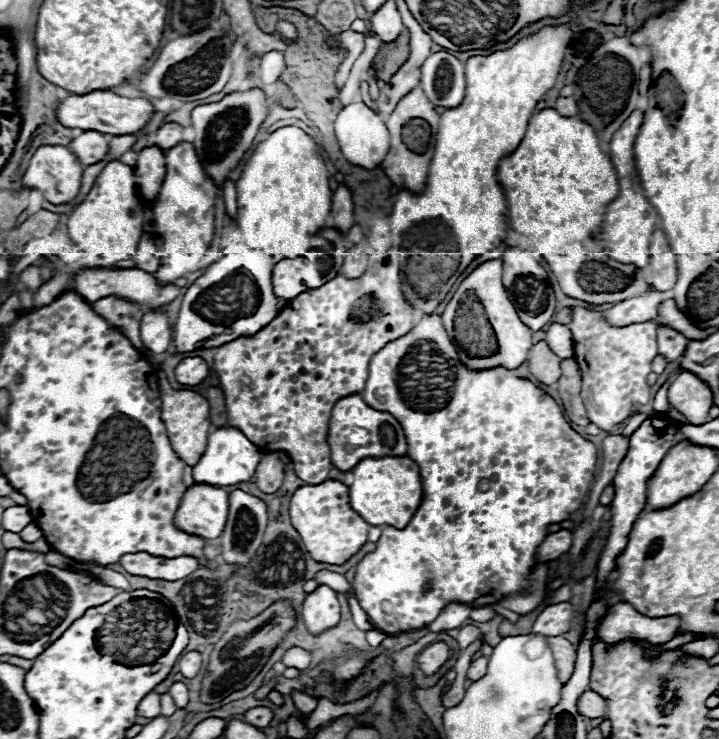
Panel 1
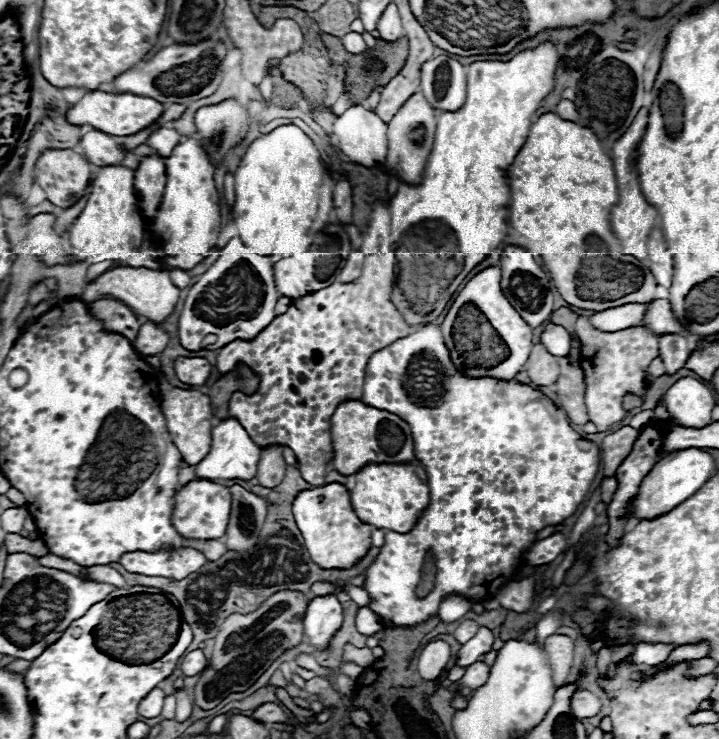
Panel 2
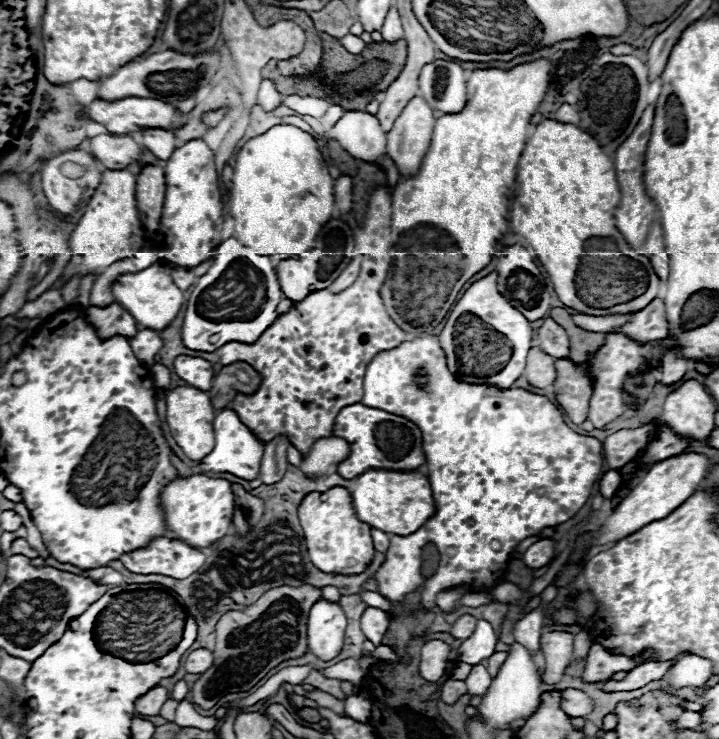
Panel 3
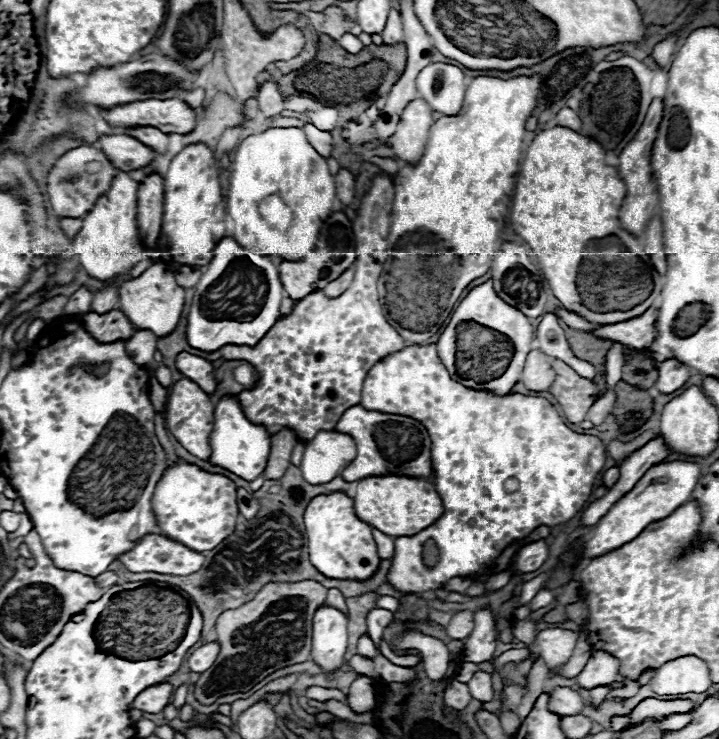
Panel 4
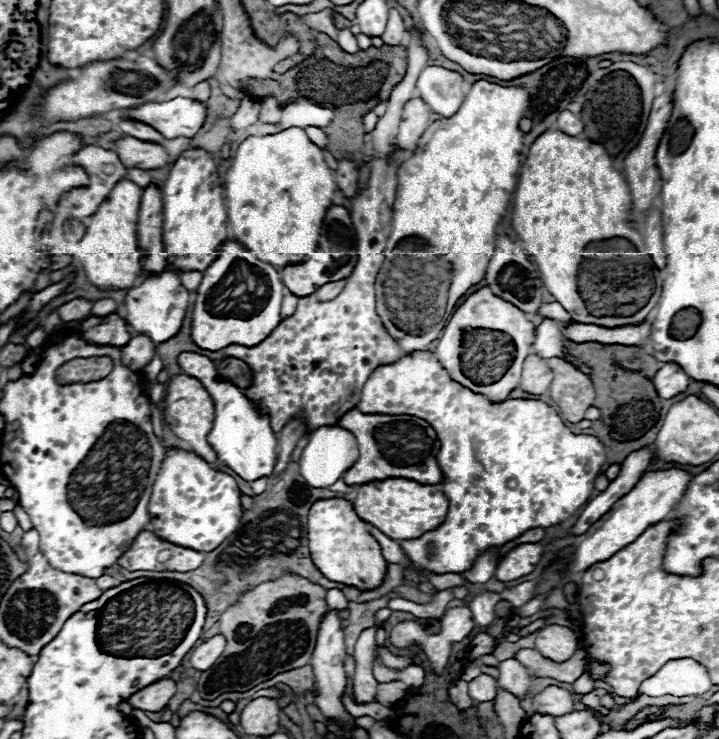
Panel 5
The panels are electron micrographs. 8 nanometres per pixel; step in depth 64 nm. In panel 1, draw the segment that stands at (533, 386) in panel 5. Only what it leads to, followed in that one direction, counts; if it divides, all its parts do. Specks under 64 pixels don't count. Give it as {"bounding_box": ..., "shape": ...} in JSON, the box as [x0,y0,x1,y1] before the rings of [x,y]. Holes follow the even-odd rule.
{"bounding_box":[528,342,560,384],"shape":[[[546,342],[532,346],[528,354],[528,368],[532,376],[542,384],[554,384],[560,378],[560,358],[548,348]]]}

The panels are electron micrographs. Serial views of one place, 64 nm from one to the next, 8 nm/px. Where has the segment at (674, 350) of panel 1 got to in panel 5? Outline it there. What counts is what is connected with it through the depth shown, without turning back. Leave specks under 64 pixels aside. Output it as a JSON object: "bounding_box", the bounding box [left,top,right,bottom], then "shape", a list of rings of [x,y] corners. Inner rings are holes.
{"bounding_box":[652,364,690,398],"shape":[[[666,364],[656,372],[652,382],[654,382],[656,392],[660,394],[660,398],[674,398],[674,396],[686,392],[690,378],[682,372],[680,366]]]}

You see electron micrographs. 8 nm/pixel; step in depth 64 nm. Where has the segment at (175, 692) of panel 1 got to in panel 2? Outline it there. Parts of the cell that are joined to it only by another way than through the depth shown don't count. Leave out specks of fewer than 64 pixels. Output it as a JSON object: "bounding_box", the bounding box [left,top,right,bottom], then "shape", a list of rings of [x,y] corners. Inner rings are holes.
{"bounding_box":[174,690,192,722],"shape":[[[180,690],[174,694],[176,696],[176,722],[186,722],[192,716],[192,698],[186,690]]]}

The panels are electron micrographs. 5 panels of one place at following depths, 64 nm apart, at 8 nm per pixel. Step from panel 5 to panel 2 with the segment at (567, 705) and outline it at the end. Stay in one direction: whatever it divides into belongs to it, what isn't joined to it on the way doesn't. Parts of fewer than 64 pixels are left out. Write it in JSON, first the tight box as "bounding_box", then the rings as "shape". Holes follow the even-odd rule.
{"bounding_box":[570,690,602,718],"shape":[[[576,690],[572,694],[572,700],[570,700],[570,708],[572,708],[572,714],[576,718],[590,718],[590,716],[596,716],[602,708],[602,702],[598,696],[594,696],[592,692],[588,690]]]}

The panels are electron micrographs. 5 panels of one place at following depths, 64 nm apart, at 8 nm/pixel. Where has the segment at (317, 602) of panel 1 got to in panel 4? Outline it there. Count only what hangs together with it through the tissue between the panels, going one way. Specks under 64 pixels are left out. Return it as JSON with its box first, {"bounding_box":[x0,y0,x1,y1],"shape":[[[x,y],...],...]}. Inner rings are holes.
{"bounding_box":[312,606,346,674],"shape":[[[322,606],[314,614],[312,660],[326,674],[334,674],[346,662],[346,624],[346,614],[330,606]]]}

